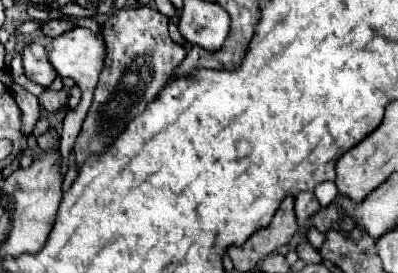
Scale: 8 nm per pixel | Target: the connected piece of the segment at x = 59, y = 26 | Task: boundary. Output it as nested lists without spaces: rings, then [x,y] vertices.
[[[52,19],[52,21],[46,21],[46,23],[44,23],[42,31],[44,31],[44,35],[48,35],[48,37],[58,37],[58,35],[62,35],[64,31],[68,31],[68,29],[72,29],[72,27],[74,27],[74,23],[60,21],[60,19]]]

